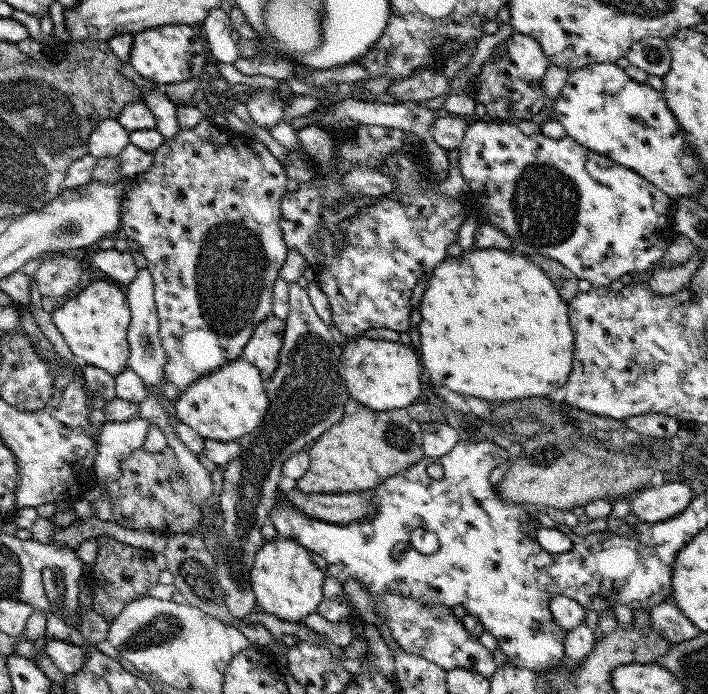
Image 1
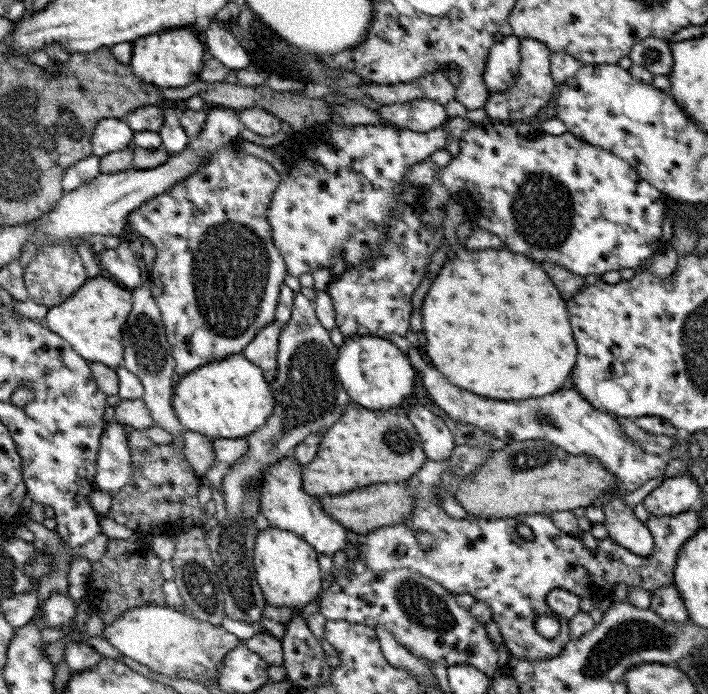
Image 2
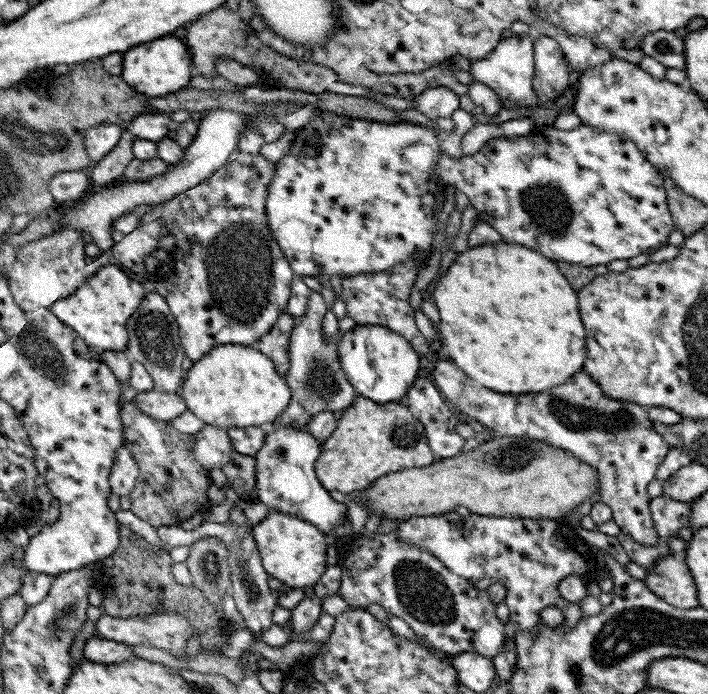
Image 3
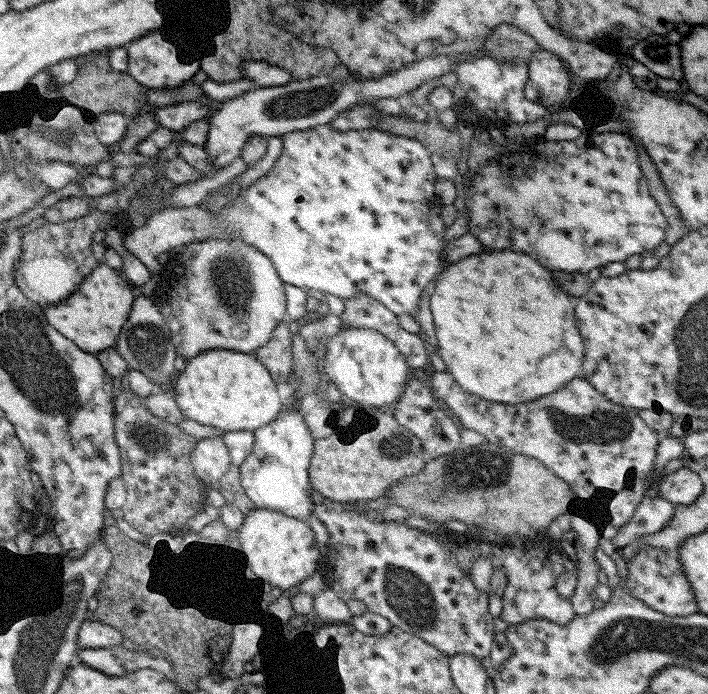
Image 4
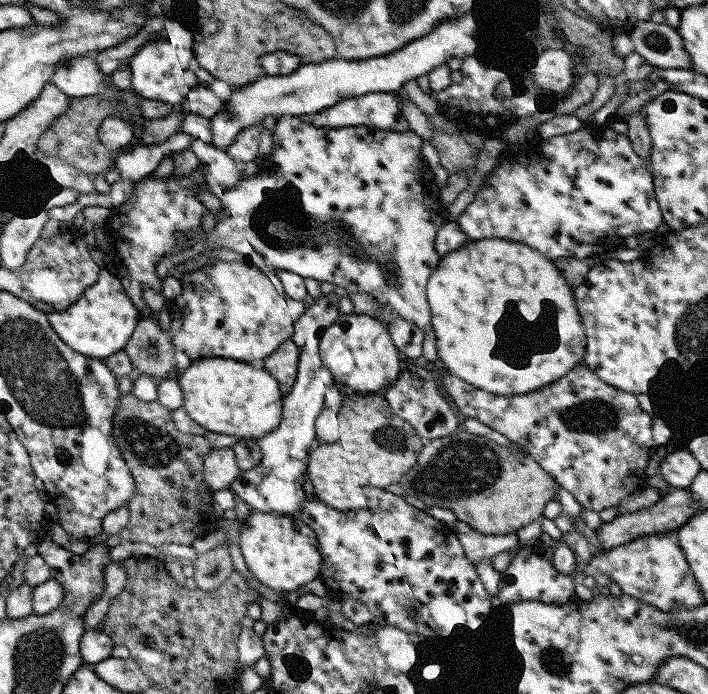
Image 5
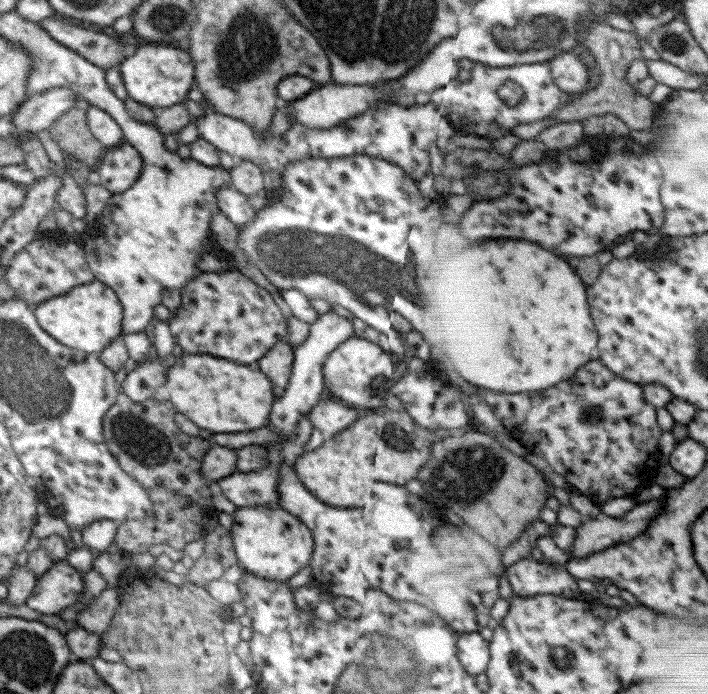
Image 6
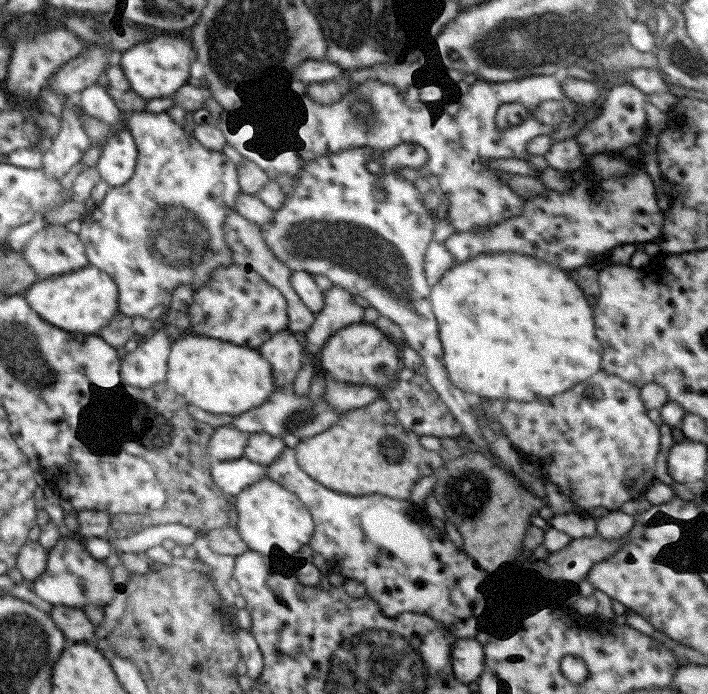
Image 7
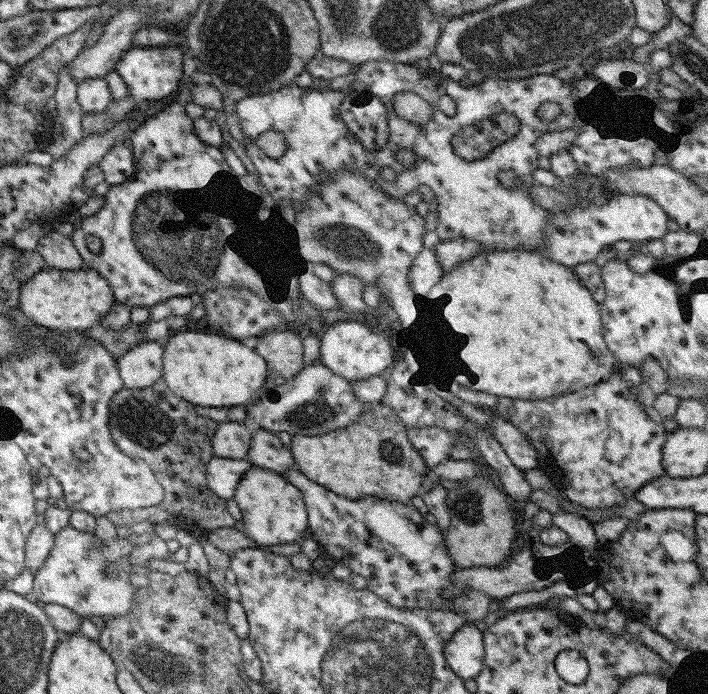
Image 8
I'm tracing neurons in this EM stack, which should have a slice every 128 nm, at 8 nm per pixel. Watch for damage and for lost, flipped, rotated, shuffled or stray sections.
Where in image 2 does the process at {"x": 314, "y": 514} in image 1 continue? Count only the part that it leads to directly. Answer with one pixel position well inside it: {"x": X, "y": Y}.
{"x": 384, "y": 505}

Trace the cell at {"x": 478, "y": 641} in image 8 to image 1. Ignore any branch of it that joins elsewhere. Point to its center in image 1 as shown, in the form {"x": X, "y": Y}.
{"x": 473, "y": 689}

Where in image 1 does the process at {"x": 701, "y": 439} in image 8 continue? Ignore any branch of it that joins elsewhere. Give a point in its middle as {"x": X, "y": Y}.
{"x": 657, "y": 504}

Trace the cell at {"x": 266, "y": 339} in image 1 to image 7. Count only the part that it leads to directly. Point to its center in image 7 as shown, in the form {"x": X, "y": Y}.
{"x": 282, "y": 351}

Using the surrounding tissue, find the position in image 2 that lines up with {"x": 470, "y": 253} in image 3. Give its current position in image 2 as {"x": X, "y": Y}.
{"x": 462, "y": 261}

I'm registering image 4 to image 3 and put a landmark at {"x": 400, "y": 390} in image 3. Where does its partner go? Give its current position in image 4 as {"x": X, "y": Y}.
{"x": 392, "y": 398}

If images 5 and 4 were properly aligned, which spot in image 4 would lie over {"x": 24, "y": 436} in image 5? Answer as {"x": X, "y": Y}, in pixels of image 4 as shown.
{"x": 19, "y": 425}

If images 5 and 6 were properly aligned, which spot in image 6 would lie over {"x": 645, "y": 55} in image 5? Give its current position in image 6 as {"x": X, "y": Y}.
{"x": 653, "y": 53}

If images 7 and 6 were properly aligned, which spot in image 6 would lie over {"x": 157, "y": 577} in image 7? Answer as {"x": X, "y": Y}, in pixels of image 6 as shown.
{"x": 154, "y": 590}

